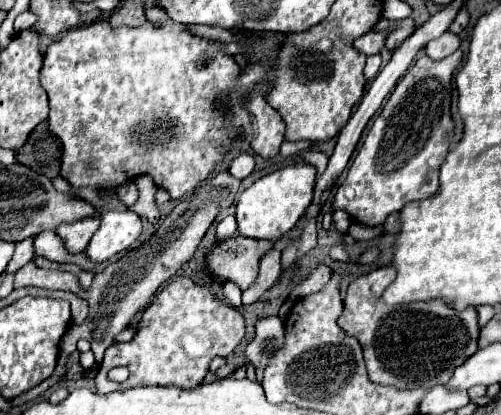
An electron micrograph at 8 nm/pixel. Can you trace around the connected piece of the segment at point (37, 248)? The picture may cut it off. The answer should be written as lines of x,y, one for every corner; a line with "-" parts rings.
42,231
40,235
34,237
34,255
46,257
46,259
56,261
56,263
76,263
86,271
94,269
94,265
88,263
88,257
84,253
82,255
70,255
64,249
60,237
56,233
52,233
52,231

